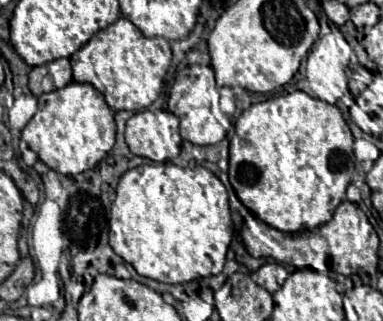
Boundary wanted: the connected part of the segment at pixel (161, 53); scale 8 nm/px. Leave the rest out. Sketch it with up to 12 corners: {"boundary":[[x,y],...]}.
{"boundary":[[126,17],[70,57],[112,111],[144,111],[172,51]]}

